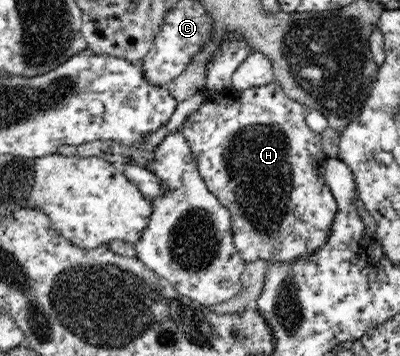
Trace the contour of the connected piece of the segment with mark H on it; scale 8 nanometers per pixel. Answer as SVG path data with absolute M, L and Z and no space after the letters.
M276 81L266 85L238 92L232 88L226 88L212 95L206 94L207 102L200 104L200 108L194 110L194 114L188 116L188 120L184 120L184 128L182 128L181 133L185 136L186 142L194 153L200 176L203 178L209 191L213 192L219 203L230 212L232 240L242 260L246 263L254 260L263 260L269 264L276 264L276 262L284 264L284 262L294 262L294 260L306 258L306 256L314 254L316 250L320 250L320 246L324 244L324 240L328 238L331 232L330 224L334 222L334 214L337 212L338 203L336 203L336 199L334 199L334 195L332 195L332 191L330 191L325 179L324 165L328 159L323 146L320 145L321 135L318 132L314 132L305 121L307 109L297 101L290 99L284 93L282 86L277 84Z

